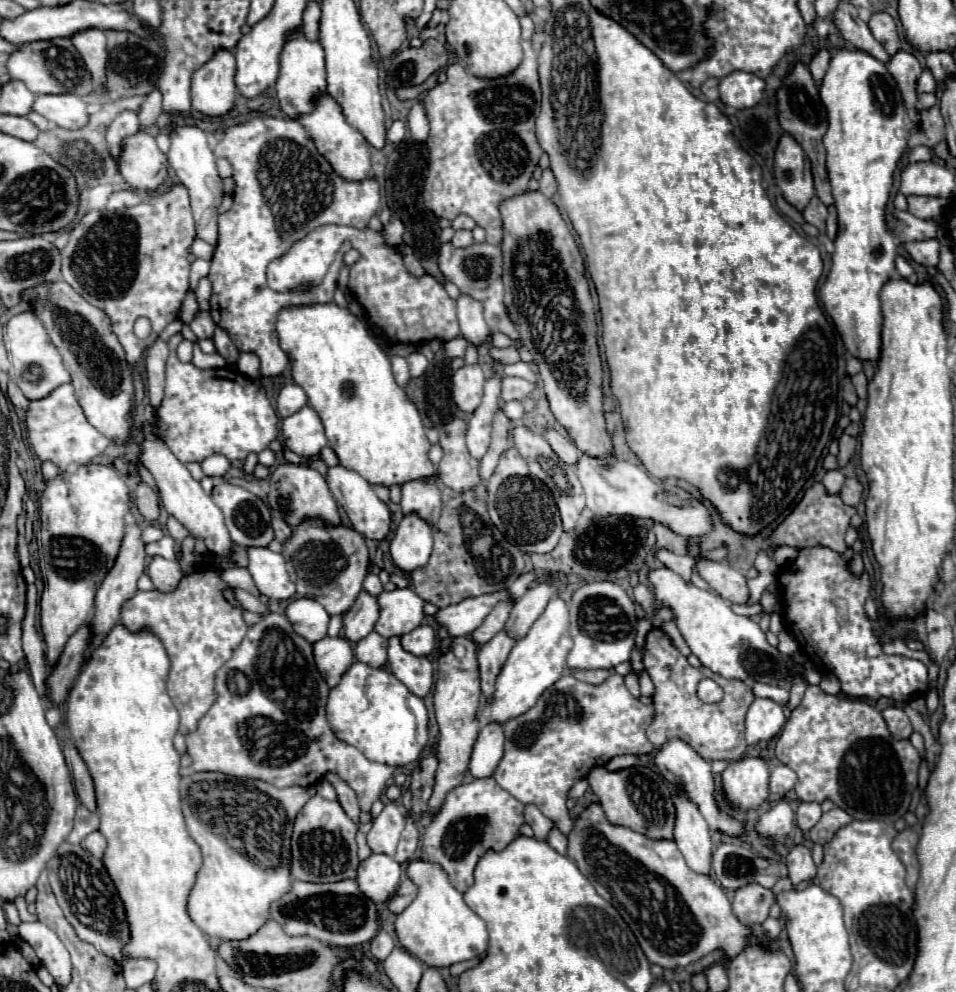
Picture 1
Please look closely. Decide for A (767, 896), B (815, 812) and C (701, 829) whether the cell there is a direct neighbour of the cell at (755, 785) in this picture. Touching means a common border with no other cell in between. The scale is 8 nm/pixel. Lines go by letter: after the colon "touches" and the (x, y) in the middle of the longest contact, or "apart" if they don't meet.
A: apart
B: apart
C: apart

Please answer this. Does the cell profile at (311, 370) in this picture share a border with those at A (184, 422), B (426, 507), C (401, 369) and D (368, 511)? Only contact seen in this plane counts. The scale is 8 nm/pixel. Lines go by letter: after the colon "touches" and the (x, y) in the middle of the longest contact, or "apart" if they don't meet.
A: apart
B: touches (418, 478)
C: touches (393, 374)
D: touches (356, 472)

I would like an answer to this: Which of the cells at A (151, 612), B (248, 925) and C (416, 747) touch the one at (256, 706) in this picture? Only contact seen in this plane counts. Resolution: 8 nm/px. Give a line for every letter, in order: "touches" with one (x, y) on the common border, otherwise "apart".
A: touches (215, 680)
B: touches (252, 778)
C: touches (349, 742)

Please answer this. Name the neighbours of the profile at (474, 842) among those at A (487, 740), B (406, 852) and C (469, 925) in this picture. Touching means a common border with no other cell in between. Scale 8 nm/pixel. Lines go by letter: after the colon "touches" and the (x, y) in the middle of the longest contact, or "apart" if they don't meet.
A: touches (481, 778)
B: touches (418, 847)
C: touches (444, 872)

